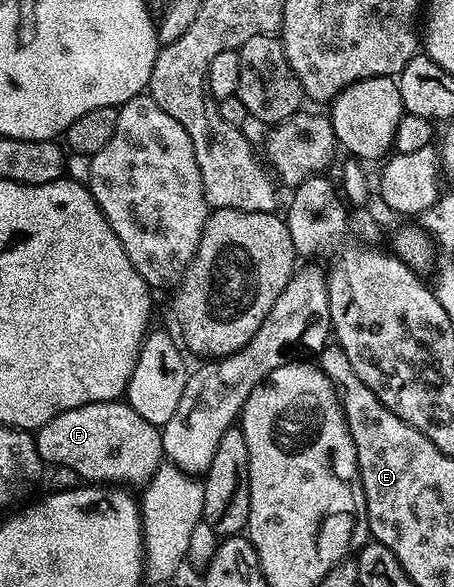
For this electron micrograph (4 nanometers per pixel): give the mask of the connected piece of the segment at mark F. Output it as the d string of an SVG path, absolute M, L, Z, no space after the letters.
M121 399L105 400L95 404L85 404L72 410L64 410L52 418L43 428L37 429L38 453L47 465L59 464L68 466L68 470L76 470L79 481L97 482L102 486L145 486L156 474L156 470L164 462L162 451L162 434L159 425L145 420L137 412L135 405Z

